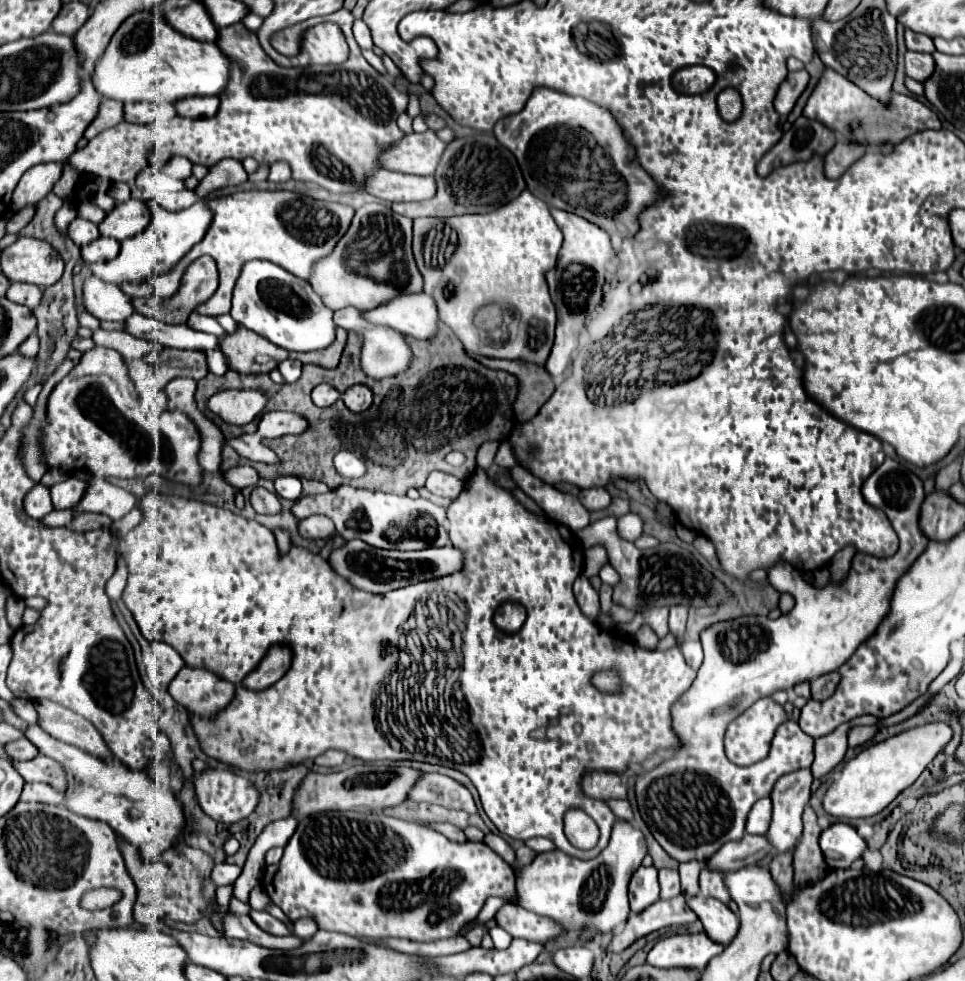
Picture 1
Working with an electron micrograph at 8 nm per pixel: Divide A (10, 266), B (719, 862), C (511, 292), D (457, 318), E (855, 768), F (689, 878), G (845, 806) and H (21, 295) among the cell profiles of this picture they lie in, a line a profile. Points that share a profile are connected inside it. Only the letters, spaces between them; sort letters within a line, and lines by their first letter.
A
B
C D
E G
F
H

